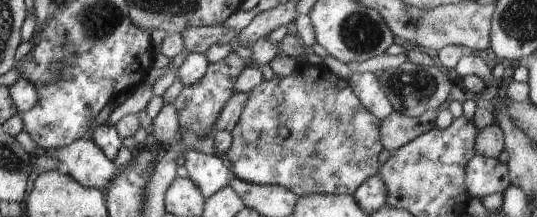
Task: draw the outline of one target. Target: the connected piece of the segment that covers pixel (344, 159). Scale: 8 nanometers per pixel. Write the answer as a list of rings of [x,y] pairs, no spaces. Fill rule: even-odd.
[[[299,62],[296,68],[287,77],[281,77],[276,74],[270,80],[265,79],[255,87],[249,94],[249,99],[245,104],[242,116],[238,119],[236,126],[231,130],[233,136],[232,144],[228,149],[227,159],[231,164],[231,171],[235,177],[240,180],[248,181],[252,184],[259,185],[280,185],[291,189],[299,197],[304,195],[330,194],[330,195],[350,195],[371,176],[378,175],[380,170],[380,162],[378,162],[378,154],[382,150],[380,119],[372,113],[359,99],[356,92],[348,86],[346,79],[336,78],[324,64],[318,66],[310,66],[307,63]]]

